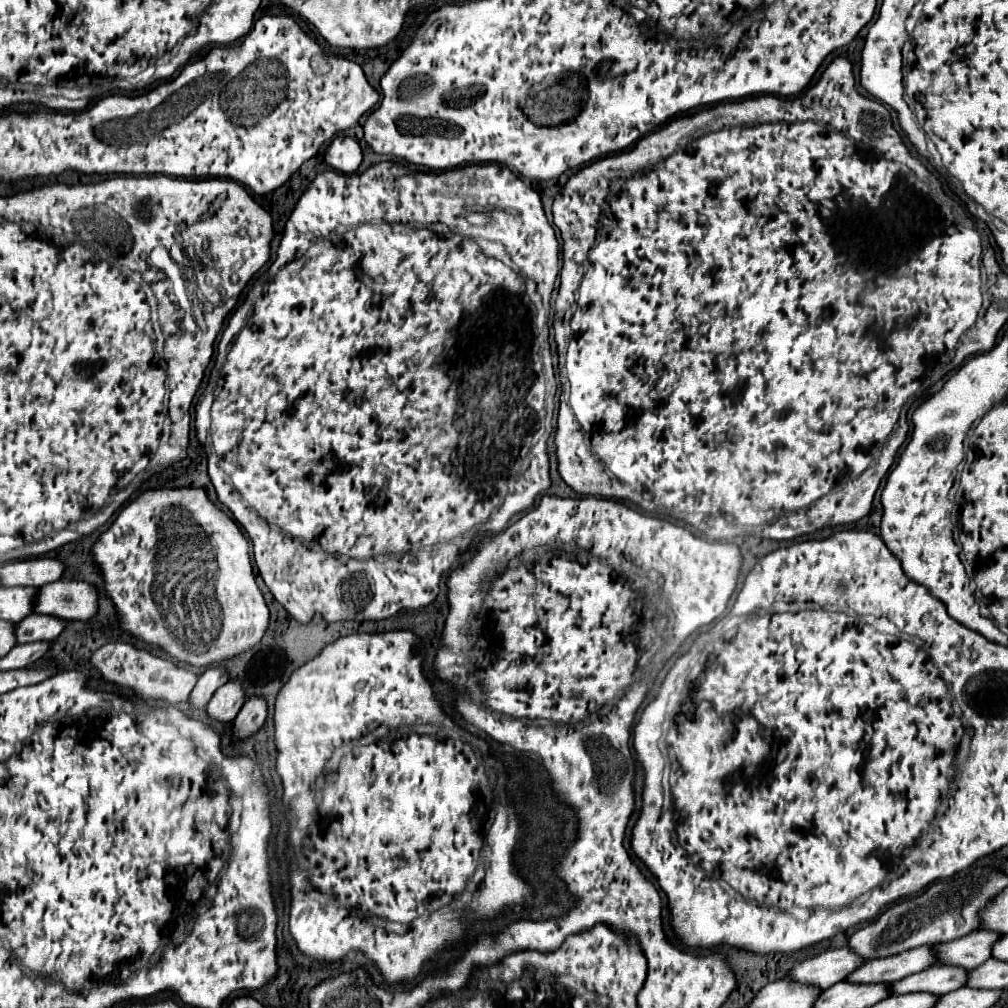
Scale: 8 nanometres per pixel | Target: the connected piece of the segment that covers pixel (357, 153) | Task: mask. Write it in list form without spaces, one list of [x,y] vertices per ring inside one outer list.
[[[337,136],[327,146],[323,160],[339,172],[353,174],[361,164],[361,146],[349,136]]]

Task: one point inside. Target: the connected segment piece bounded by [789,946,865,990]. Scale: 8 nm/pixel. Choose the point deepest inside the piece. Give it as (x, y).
(830, 967)

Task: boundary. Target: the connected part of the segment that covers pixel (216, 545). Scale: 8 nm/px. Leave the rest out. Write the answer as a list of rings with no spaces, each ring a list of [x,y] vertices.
[[[163,488],[143,492],[119,512],[103,538],[97,540],[93,546],[93,558],[103,572],[107,594],[117,606],[121,628],[149,644],[159,644],[185,664],[211,666],[229,660],[255,646],[267,630],[269,608],[255,584],[253,568],[249,564],[249,542],[241,528],[209,502],[201,488]]]

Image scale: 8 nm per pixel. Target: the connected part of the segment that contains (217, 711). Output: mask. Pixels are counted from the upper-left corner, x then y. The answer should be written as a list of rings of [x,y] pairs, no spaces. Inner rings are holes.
[[[231,680],[231,682],[227,682],[225,686],[221,686],[213,694],[213,698],[207,704],[207,712],[215,720],[231,722],[237,716],[237,712],[241,710],[243,702],[245,702],[245,690],[243,690],[241,682]]]

